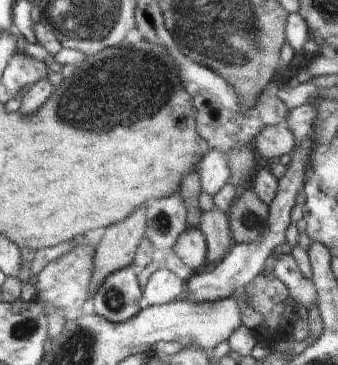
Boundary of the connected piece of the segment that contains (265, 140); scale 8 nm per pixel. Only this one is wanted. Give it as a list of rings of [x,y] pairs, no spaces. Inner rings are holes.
[[[287,123],[267,126],[257,133],[254,140],[254,148],[265,159],[281,158],[290,155],[295,150],[295,135]]]

